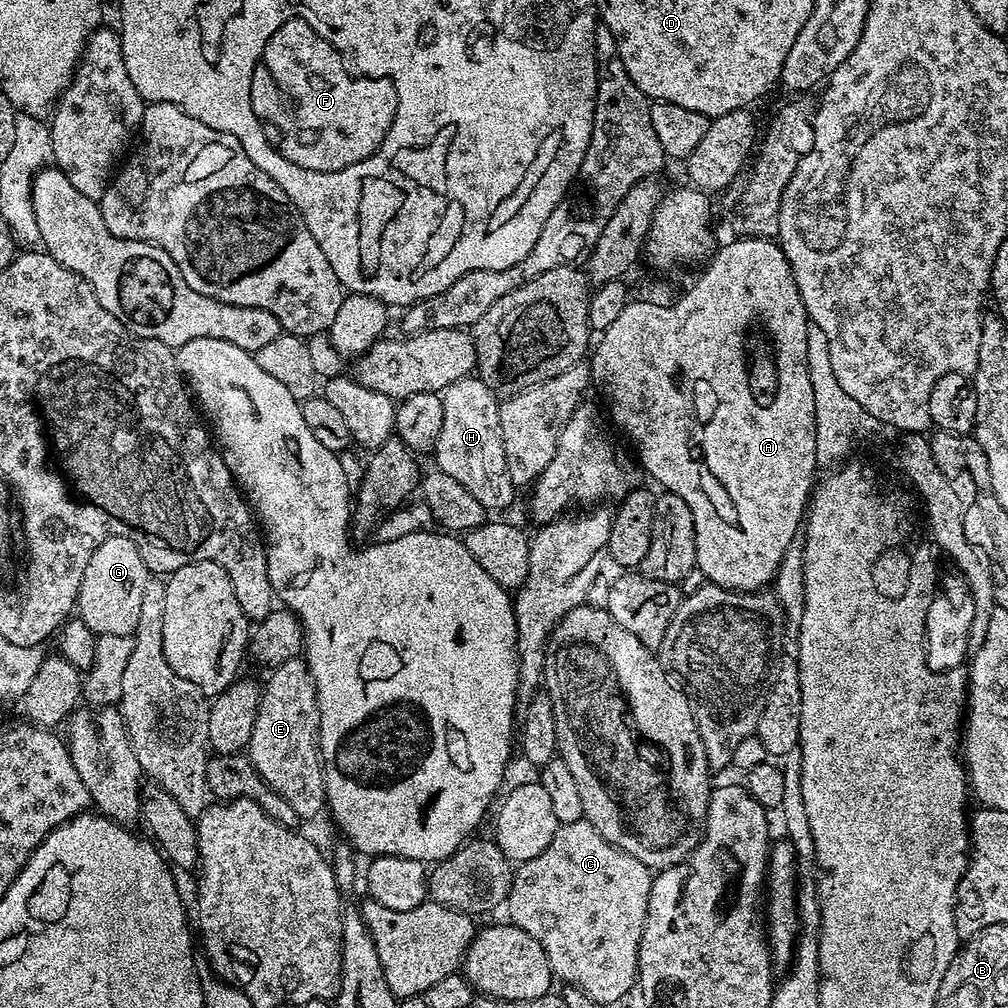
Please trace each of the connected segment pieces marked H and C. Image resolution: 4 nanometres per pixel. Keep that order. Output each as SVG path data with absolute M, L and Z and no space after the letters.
M476 374L444 389L440 401L442 434L438 434L436 443L435 467L462 482L462 486L466 486L486 510L506 507L512 500L514 485L506 466L506 450L502 446L501 401Z
M582 819L562 824L557 827L554 838L550 838L550 846L546 846L538 858L525 860L515 869L506 901L507 919L526 930L526 934L546 950L546 962L550 962L557 981L573 984L596 1004L616 1004L638 984L640 943L653 875L653 869L638 862L638 858L606 842L602 834L592 829L590 821Z

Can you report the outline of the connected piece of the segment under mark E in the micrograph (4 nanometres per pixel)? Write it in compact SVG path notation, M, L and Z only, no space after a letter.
M303 659L288 660L271 669L268 681L263 681L260 704L256 708L254 730L248 743L246 754L252 759L256 772L269 788L279 796L286 798L294 806L294 814L301 821L312 820L320 811L325 811L324 799L324 765L320 758L318 741L320 739L320 711L316 701L316 687L308 666Z

